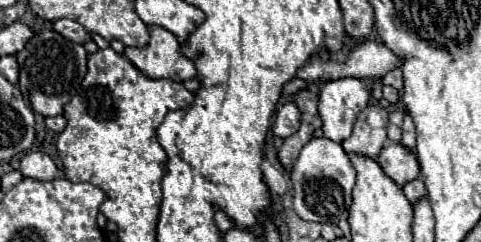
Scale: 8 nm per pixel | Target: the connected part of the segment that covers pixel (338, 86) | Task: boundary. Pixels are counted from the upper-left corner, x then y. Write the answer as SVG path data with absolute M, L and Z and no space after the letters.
M339 78L339 80L329 80L321 86L319 94L319 116L323 120L323 134L325 138L341 144L351 136L355 118L359 112L367 106L369 102L369 88L359 80L359 78Z

